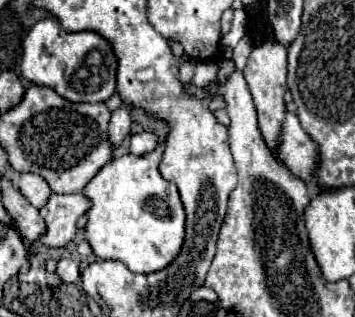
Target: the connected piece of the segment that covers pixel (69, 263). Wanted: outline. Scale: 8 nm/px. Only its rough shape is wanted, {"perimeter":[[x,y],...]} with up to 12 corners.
{"perimeter":[[76,258],[58,260],[56,274],[64,282],[76,282],[80,268]]}

